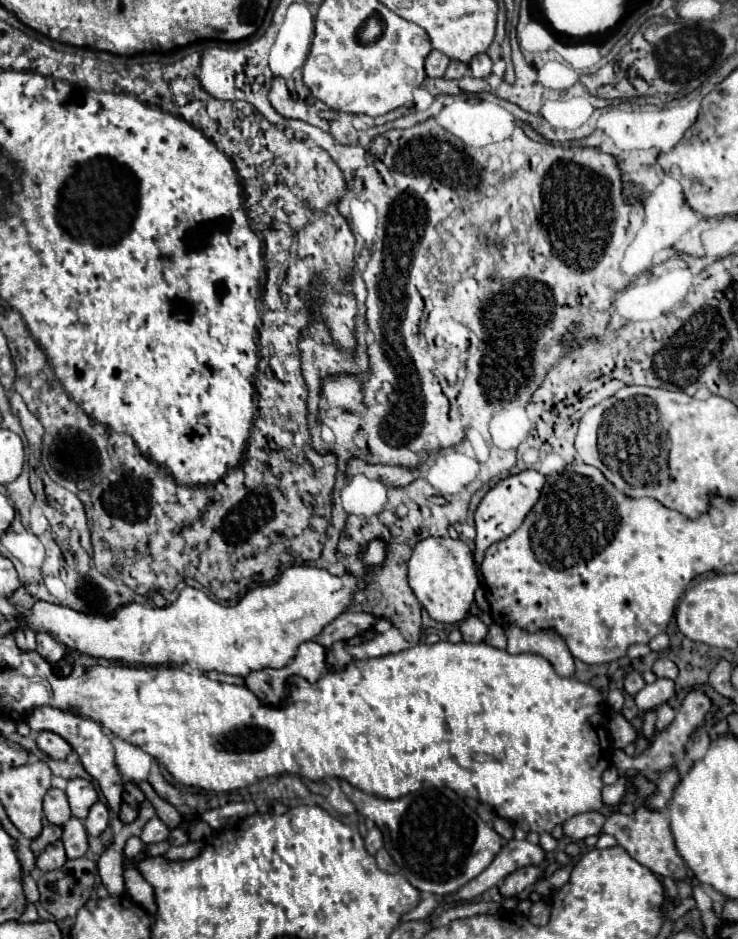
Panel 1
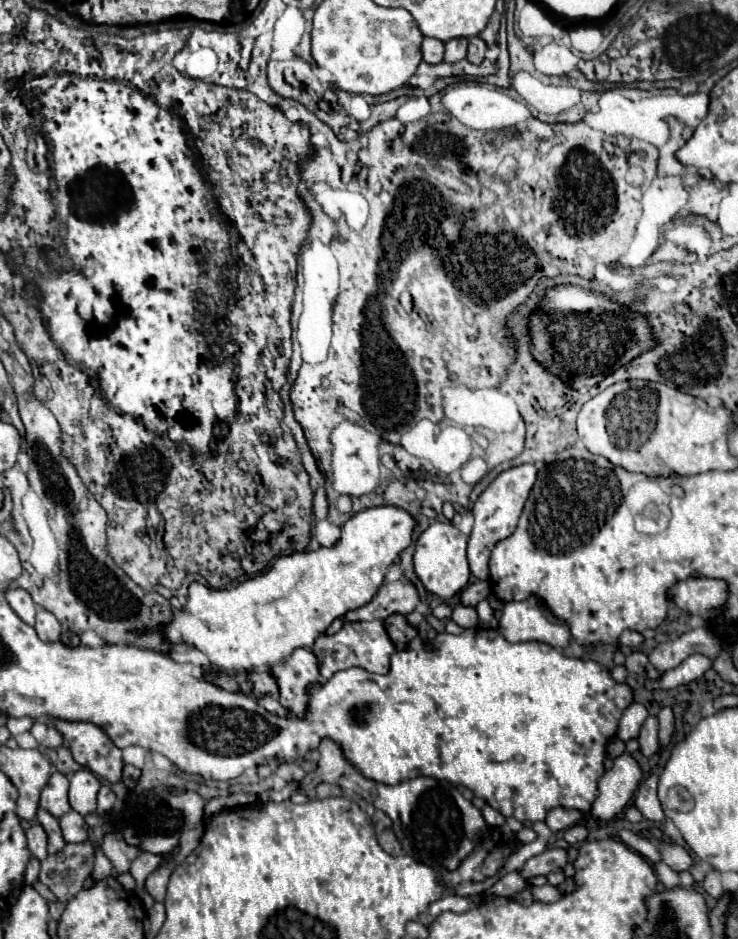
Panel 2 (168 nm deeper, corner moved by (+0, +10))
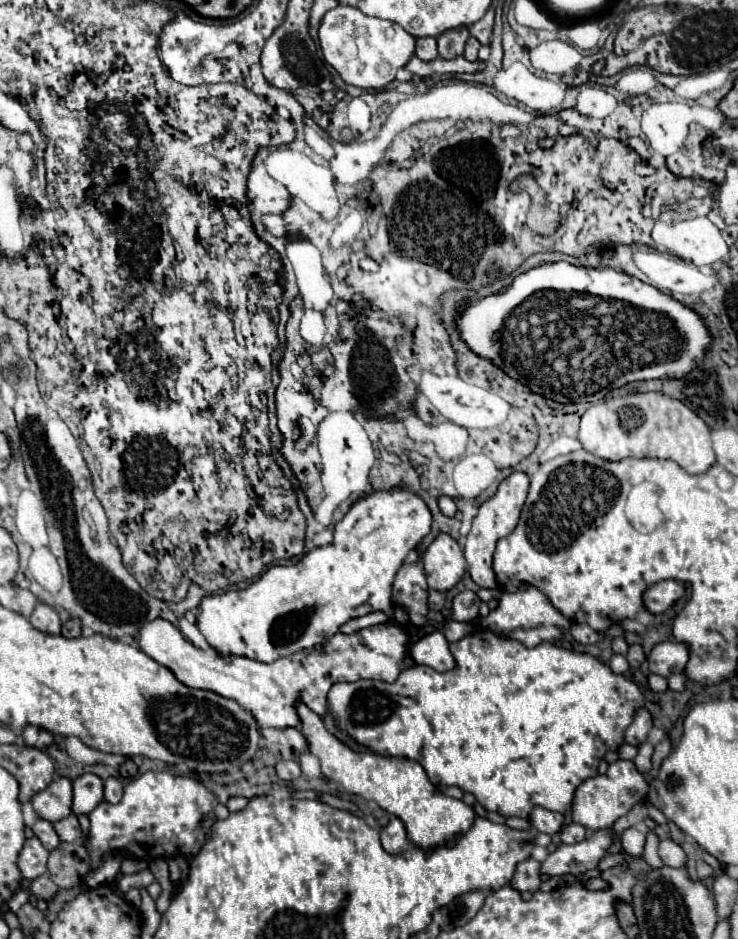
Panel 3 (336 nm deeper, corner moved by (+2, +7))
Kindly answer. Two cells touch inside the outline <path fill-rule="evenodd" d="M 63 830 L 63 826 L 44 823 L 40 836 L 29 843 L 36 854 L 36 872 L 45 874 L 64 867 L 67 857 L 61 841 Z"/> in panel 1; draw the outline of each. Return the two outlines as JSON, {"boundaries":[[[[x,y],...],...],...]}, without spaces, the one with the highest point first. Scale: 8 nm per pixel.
{"boundaries":[[[[44,823],[40,836],[31,841],[29,843],[29,847],[33,853],[40,853],[41,849],[44,849],[46,845],[56,843],[57,840],[61,840],[63,830],[63,826],[55,826],[55,824]]],[[[61,840],[56,843],[48,844],[40,853],[36,854],[36,872],[45,874],[45,872],[55,871],[64,867],[67,862],[66,852]]]]}

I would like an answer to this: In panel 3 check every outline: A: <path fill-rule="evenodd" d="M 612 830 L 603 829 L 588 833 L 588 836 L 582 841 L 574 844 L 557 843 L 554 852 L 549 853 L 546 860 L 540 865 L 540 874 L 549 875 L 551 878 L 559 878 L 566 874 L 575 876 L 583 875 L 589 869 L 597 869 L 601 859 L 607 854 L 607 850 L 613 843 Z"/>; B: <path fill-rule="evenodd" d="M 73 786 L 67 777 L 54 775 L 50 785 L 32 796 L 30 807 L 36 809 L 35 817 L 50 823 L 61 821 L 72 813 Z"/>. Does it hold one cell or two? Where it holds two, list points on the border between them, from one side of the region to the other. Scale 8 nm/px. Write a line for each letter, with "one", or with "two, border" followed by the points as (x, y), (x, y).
A: one
B: one

